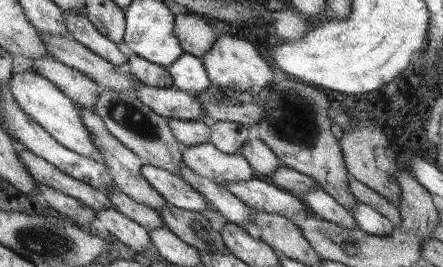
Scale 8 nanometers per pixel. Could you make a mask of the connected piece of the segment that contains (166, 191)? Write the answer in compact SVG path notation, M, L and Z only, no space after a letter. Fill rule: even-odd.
M142 165L140 172L168 204L200 214L209 209L209 201L180 176L154 165Z

